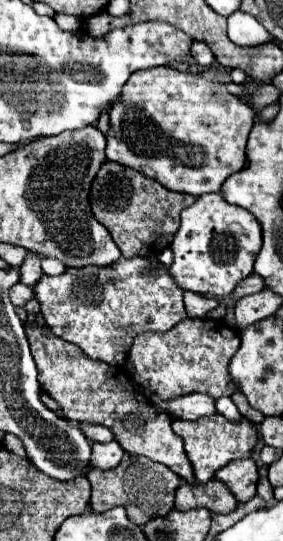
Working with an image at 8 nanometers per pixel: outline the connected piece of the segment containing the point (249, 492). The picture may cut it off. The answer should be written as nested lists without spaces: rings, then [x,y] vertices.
[[[241,458],[241,460],[233,460],[227,466],[223,466],[215,474],[215,478],[219,478],[221,482],[229,486],[237,502],[247,502],[255,496],[259,476],[257,476],[255,462],[251,458]]]

